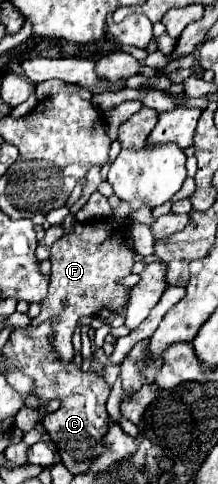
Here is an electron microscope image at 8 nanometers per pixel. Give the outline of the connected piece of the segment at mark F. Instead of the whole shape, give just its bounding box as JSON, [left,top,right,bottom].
[31,200,155,364]

